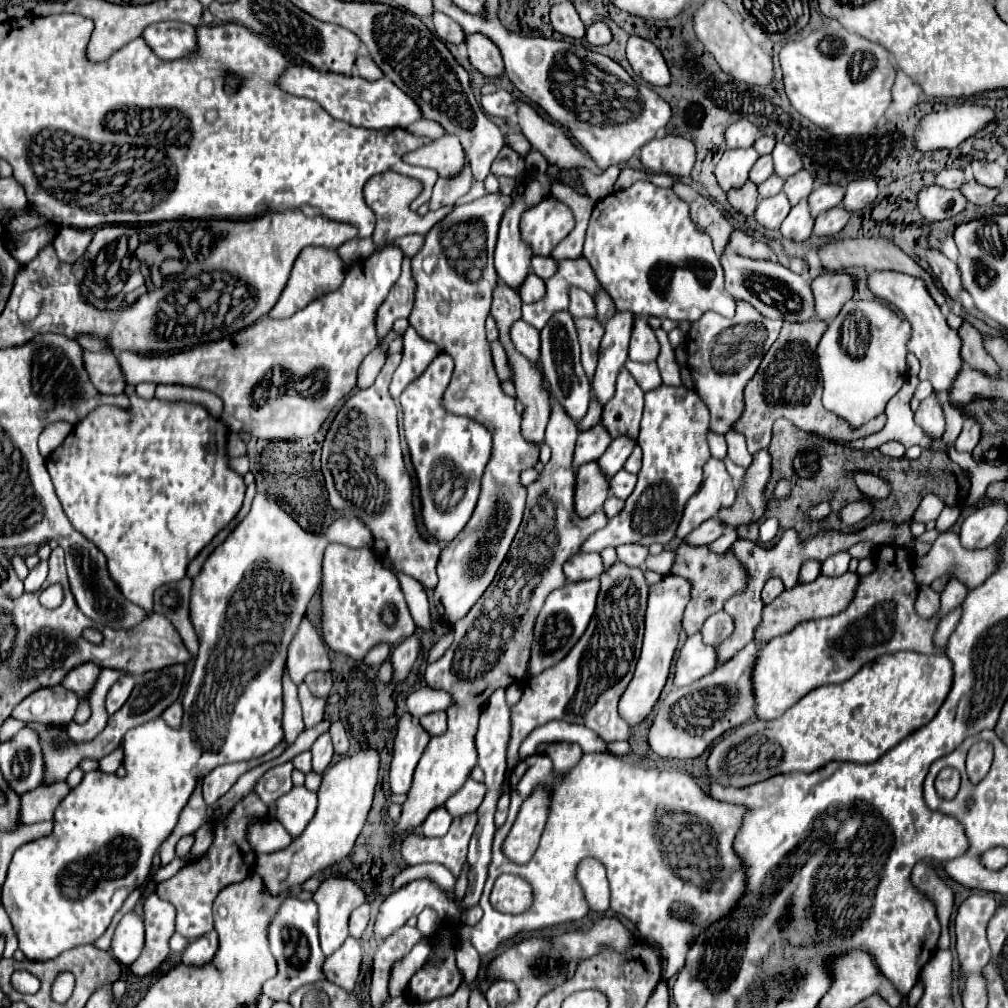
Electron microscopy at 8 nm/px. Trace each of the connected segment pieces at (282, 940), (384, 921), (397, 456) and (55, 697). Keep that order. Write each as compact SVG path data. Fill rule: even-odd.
M287 897L275 917L269 923L267 929L269 949L277 961L277 975L263 985L263 993L277 1001L287 1001L293 989L299 989L301 985L321 981L325 975L321 973L321 965L325 961L325 955L319 947L319 935L317 935L317 905L315 901L299 901L297 897Z
M423 877L423 879L415 879L415 881L407 883L405 887L401 887L401 889L395 891L395 893L391 893L391 895L383 901L383 905L379 907L379 915L377 915L377 919L375 919L375 927L373 927L377 939L385 939L387 933L397 931L399 927L405 925L405 921L407 921L409 917L419 915L425 907L437 911L437 915L439 915L441 921L451 921L451 919L457 921L457 919L459 919L459 917L457 917L457 911L459 911L459 909L457 909L457 905L455 905L455 901L449 899L447 891L443 891L433 879Z
M401 353L389 355L375 385L365 391L357 391L353 397L347 399L345 407L335 417L325 437L321 471L325 477L331 507L359 517L369 527L375 539L383 539L387 543L387 555L393 559L395 567L401 573L415 577L427 589L435 589L435 565L441 547L437 543L427 543L419 535L413 511L413 481L403 463L398 410L393 397L389 395L391 375L397 369L399 361ZM349 411L357 411L363 415L363 435L357 435L357 421L345 421L345 415Z
M63 685L57 689L39 689L21 701L11 717L21 721L45 721L45 723L63 723L69 725L77 709L77 695Z

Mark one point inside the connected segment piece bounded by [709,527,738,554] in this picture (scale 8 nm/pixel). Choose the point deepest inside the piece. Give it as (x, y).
(719, 546)

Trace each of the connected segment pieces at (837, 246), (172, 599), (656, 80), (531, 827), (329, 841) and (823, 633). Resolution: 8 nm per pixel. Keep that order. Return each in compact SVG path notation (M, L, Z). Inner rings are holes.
M843 239L843 241L831 241L831 243L827 243L827 245L823 245L819 249L819 259L821 259L821 265L827 271L841 271L841 269L847 269L847 267L865 265L869 269L889 269L889 271L899 271L899 273L919 277L919 279L923 279L923 283L925 283L929 295L935 299L935 303L939 307L945 305L945 295L937 287L935 279L923 267L919 267L907 253L903 253L897 245L893 245L889 239Z
M189 577L161 585L155 591L155 613L165 615L175 625L181 641L189 649L191 657L195 657L199 645L197 645L197 635L193 633L193 625L189 621L189 589L191 589Z
M635 35L629 37L627 61L631 63L635 75L641 77L643 81L647 81L649 85L653 85L653 87L669 85L671 75L669 75L667 63L651 41L635 37Z
M535 789L535 793L525 799L521 813L517 815L517 821L503 845L505 855L511 861L525 863L529 861L529 857L533 857L537 841L547 821L549 813L547 805L549 805L549 793L545 789Z
M371 745L347 759L341 759L339 763L335 763L325 771L323 783L317 791L319 807L315 817L305 827L305 831L299 837L295 837L289 847L269 855L257 855L255 871L261 875L263 885L271 895L281 895L289 889L301 887L309 877L331 867L333 863L341 861L351 853L353 843L361 833L367 813L371 809L377 785L377 773L379 773L379 753Z
M883 545L877 551L877 565L869 577L861 577L851 605L831 617L799 623L791 633L773 637L765 643L751 667L751 685L755 697L755 717L771 721L781 717L793 703L809 691L851 679L865 663L897 651L921 655L945 653L933 647L937 619L921 619L915 613L917 585L913 581L913 557L907 549Z

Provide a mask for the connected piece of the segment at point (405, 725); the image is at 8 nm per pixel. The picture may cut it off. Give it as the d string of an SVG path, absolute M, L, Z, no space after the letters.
M407 711L397 721L395 741L393 741L393 761L391 761L391 791L407 793L411 787L413 771L429 743L429 733L421 723Z

